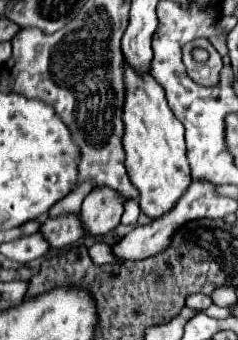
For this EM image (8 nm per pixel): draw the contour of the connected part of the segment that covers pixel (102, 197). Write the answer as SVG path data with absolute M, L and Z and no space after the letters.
M108 186L94 188L82 202L82 222L86 228L86 234L106 234L114 230L120 224L120 216L124 212L122 194Z

